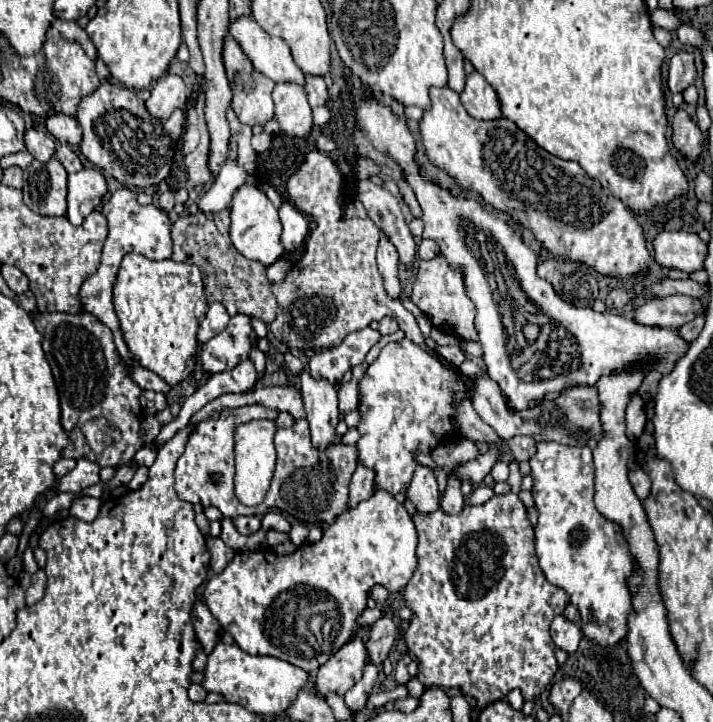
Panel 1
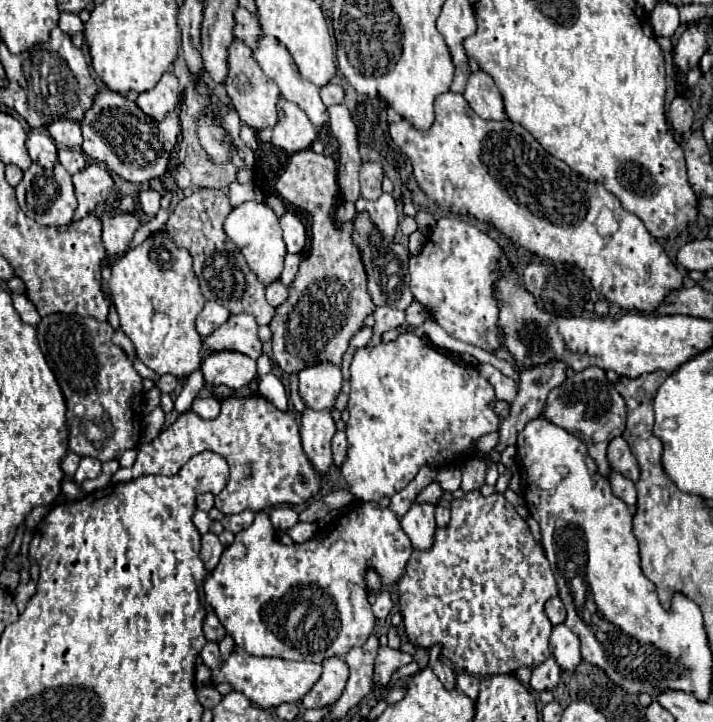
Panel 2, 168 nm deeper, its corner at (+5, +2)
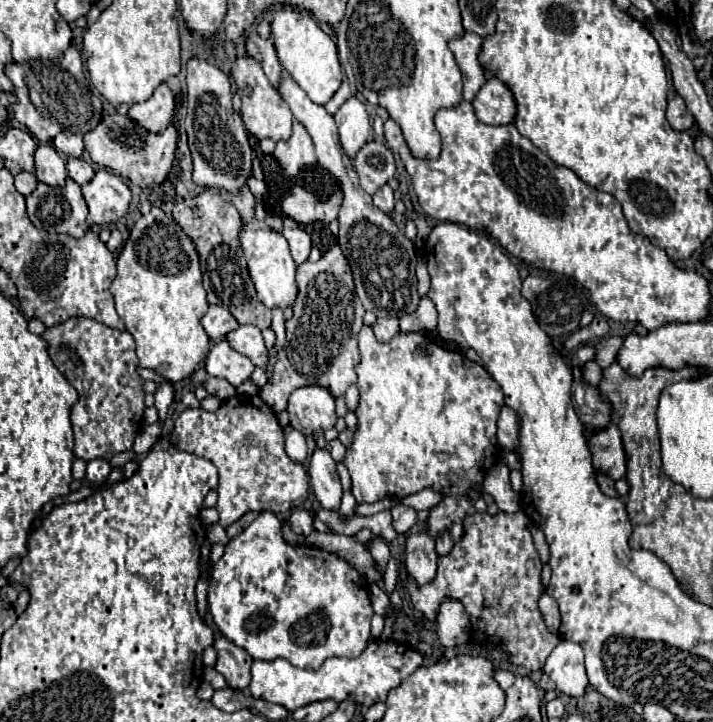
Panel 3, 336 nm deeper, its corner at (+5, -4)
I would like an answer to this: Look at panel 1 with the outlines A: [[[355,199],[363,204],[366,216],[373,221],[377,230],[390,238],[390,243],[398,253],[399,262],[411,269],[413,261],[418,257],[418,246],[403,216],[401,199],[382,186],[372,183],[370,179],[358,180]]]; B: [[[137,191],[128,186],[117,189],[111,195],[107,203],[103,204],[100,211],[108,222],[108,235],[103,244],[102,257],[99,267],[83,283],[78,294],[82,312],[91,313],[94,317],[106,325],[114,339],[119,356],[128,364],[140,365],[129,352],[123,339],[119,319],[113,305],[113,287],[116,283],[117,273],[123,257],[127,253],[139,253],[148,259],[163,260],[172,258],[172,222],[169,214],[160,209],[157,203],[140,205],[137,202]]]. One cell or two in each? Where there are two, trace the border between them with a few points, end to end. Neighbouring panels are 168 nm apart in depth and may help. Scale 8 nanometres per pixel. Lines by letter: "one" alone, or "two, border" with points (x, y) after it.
A: one
B: one

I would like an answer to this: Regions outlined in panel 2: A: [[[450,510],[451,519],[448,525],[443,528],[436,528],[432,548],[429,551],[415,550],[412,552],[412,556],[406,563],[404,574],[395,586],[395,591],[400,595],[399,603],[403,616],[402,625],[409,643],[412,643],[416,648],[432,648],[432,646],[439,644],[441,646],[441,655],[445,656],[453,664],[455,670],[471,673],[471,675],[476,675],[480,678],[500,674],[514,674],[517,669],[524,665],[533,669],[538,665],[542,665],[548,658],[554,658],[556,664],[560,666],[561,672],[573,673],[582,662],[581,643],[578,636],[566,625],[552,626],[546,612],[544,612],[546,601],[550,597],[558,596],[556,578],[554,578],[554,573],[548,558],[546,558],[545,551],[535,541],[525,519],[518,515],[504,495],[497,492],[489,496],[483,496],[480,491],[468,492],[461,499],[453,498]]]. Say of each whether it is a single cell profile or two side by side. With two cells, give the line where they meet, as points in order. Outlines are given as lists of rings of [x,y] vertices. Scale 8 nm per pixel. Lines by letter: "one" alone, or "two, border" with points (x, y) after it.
A: two, border (553, 626), (548, 640), (553, 657)

